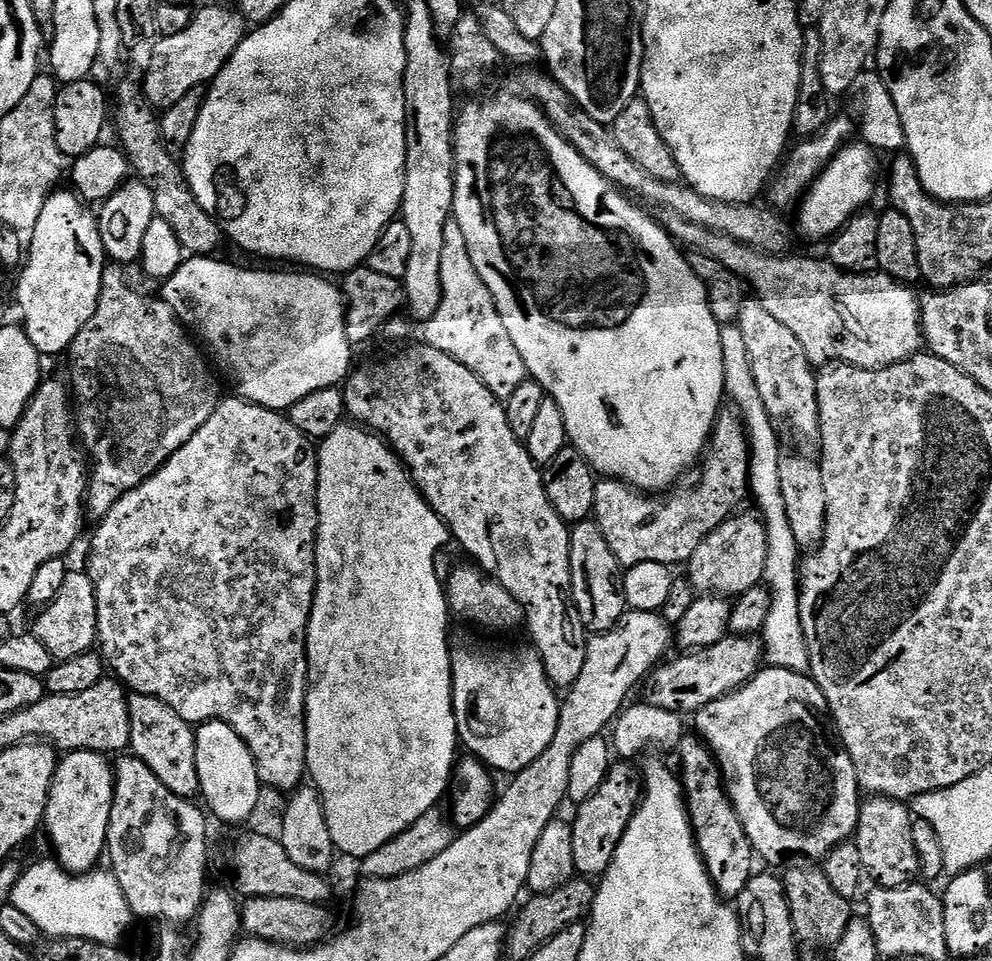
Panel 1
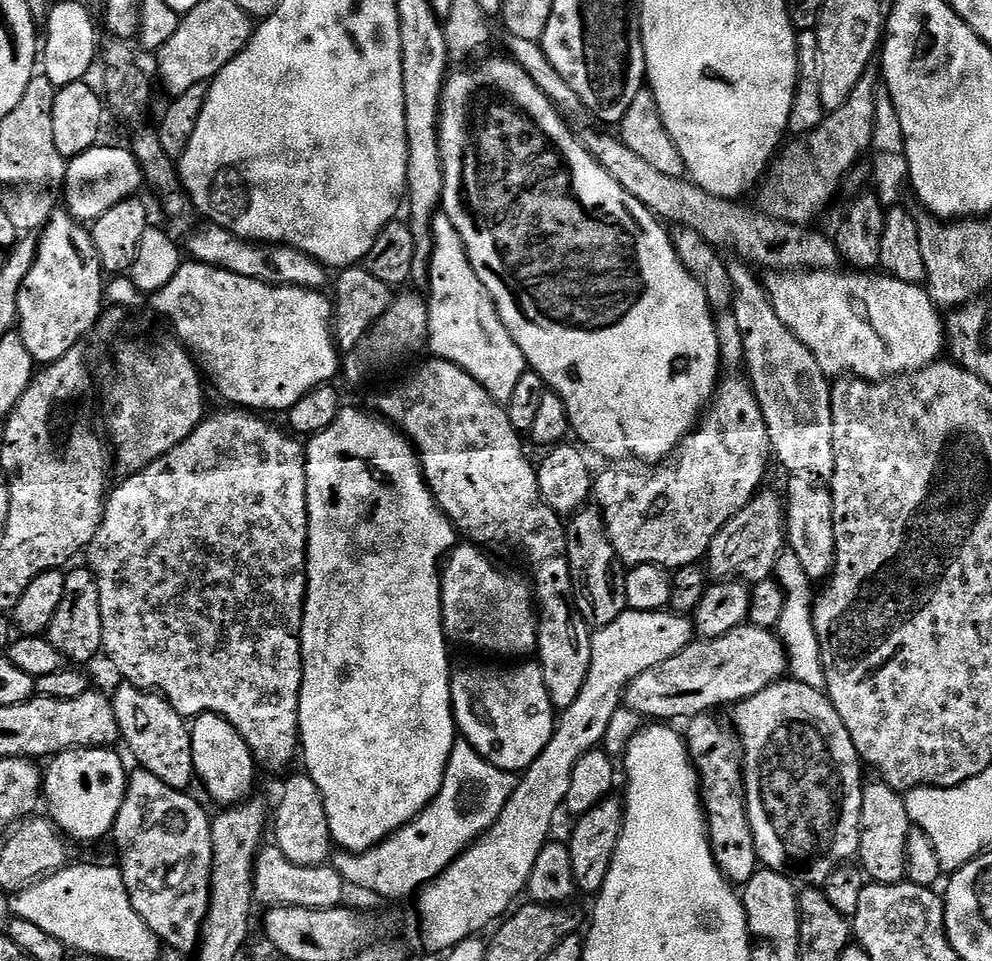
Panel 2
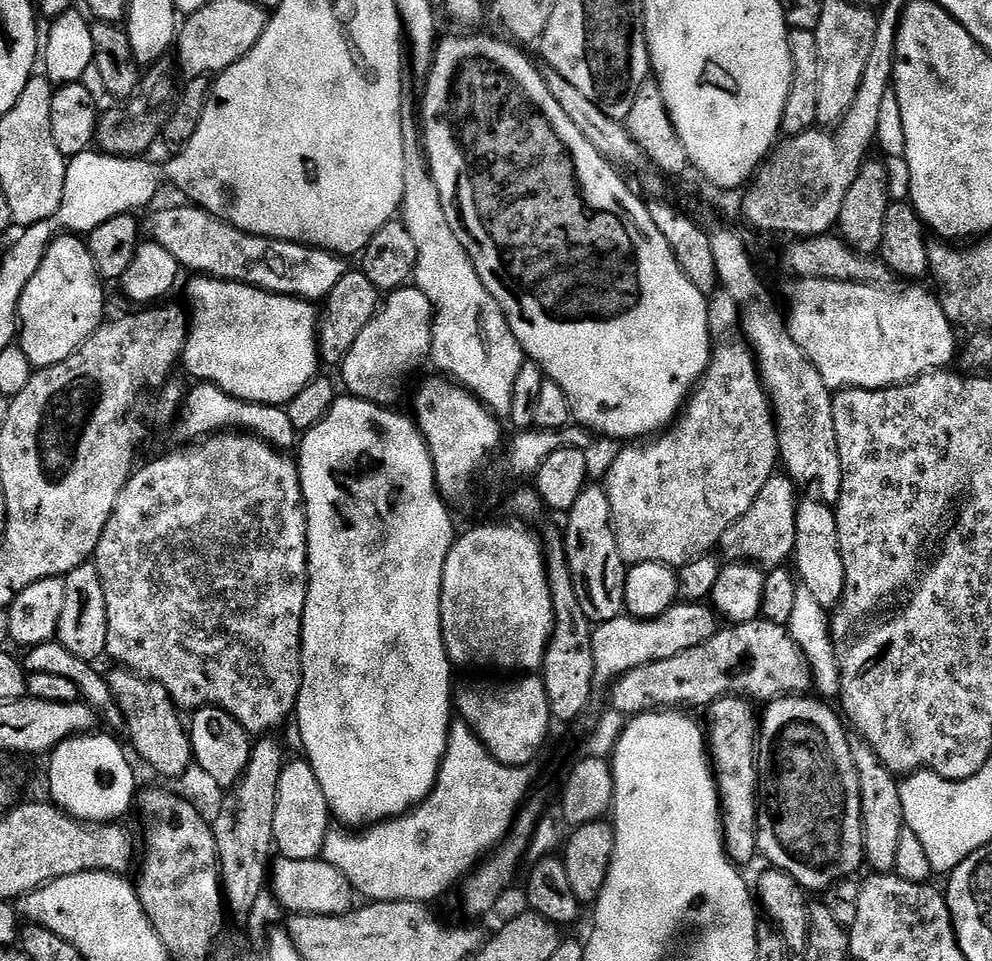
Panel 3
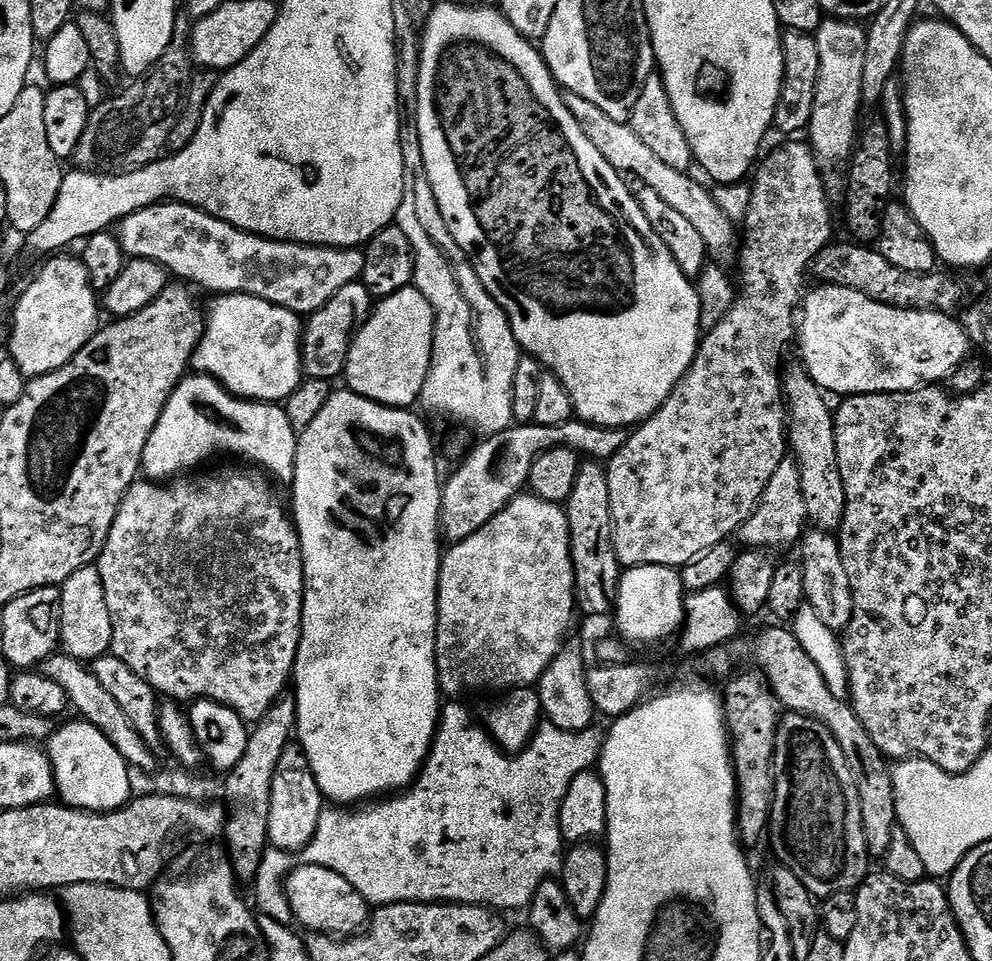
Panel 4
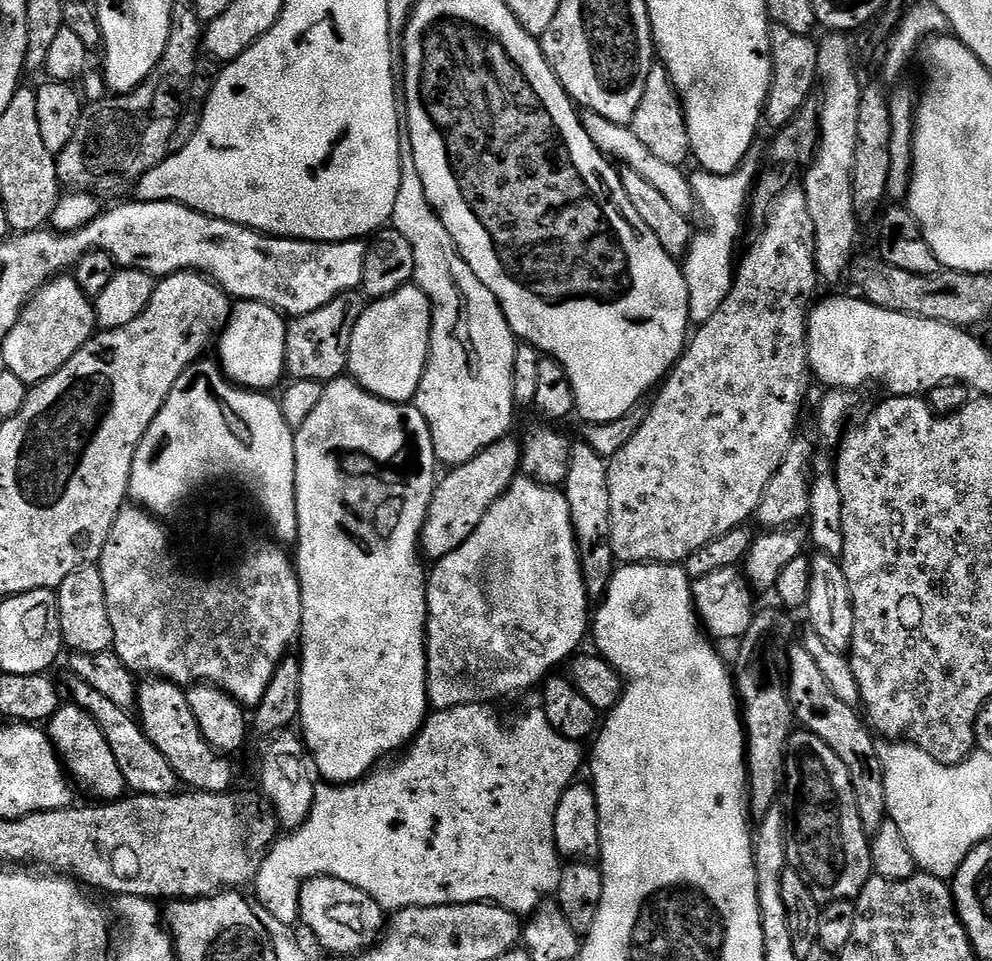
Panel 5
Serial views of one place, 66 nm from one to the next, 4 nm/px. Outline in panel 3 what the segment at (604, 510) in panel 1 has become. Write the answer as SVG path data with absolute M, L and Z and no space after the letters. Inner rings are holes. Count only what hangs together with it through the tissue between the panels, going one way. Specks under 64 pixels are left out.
M729 339L713 347L708 370L700 378L681 413L667 430L655 438L624 446L612 460L608 477L602 480L610 500L612 529L618 542L618 554L625 564L689 564L696 557L711 553L734 522L754 506L762 486L778 468L780 447L772 402L760 381L756 357L743 339Z

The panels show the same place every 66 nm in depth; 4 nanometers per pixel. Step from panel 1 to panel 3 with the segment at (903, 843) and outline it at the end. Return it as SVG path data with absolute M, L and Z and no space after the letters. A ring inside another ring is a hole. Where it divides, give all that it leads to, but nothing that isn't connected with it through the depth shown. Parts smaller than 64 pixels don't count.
M859 734L850 739L850 754L854 758L854 770L858 774L860 791L860 817L864 823L864 858L867 867L876 874L888 874L894 869L894 858L898 855L898 838L905 828L902 794L897 777L874 754L874 750Z

